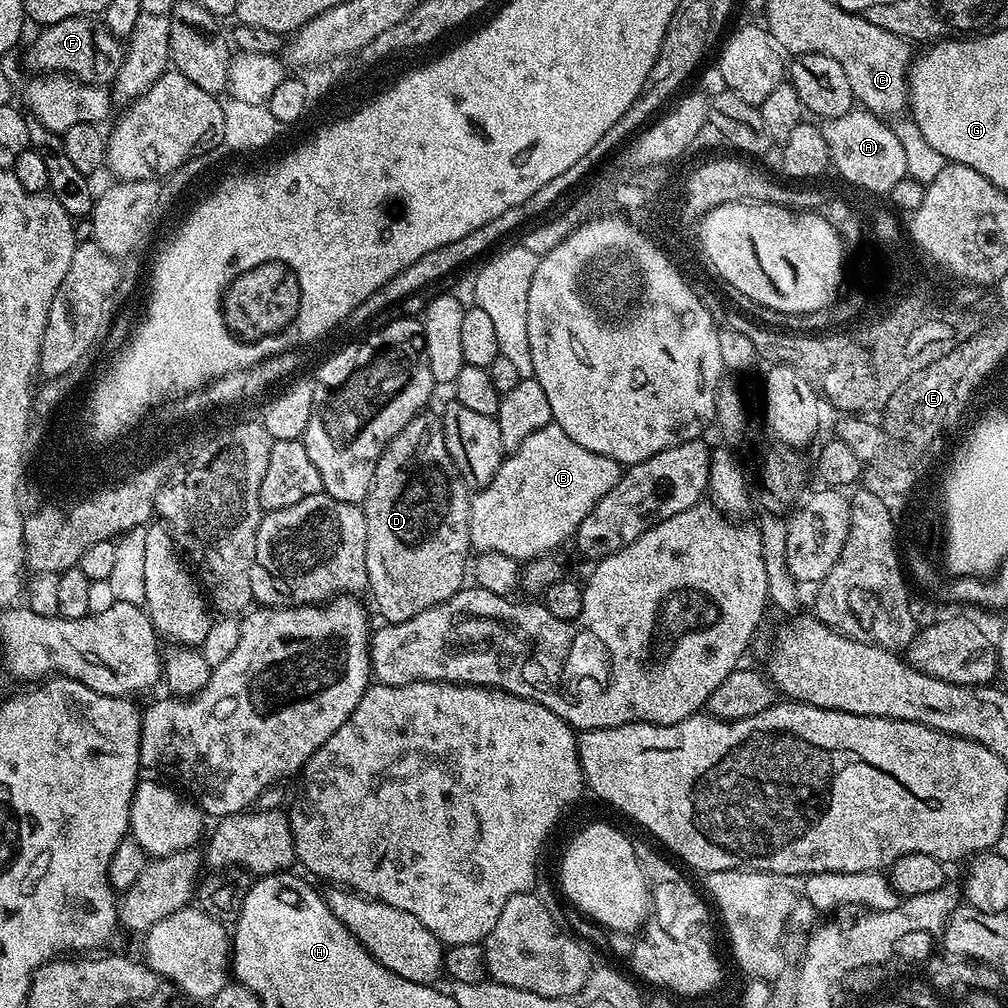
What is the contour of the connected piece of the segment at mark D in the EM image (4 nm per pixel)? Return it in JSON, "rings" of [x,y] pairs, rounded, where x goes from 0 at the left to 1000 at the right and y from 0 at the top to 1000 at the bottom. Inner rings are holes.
{"rings":[[[429,407],[412,413],[375,454],[365,493],[359,501],[363,514],[363,569],[364,586],[369,587],[373,603],[386,619],[398,619],[419,605],[427,605],[461,582],[460,566],[466,563],[464,548],[466,534],[466,506],[468,492],[455,466],[450,462],[442,444],[440,418]]]}

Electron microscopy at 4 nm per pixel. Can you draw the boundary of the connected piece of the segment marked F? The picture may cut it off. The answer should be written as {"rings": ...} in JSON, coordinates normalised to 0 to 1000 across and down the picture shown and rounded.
{"rings":[[[74,16],[45,25],[31,42],[24,58],[31,70],[40,73],[64,73],[84,83],[110,82],[123,59],[122,45],[100,23],[91,23],[88,16]]]}

